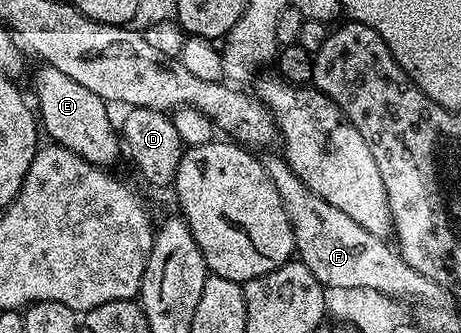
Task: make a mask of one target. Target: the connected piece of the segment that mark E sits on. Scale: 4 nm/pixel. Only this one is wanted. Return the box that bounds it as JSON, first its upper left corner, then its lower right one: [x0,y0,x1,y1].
[32,63,122,169]

